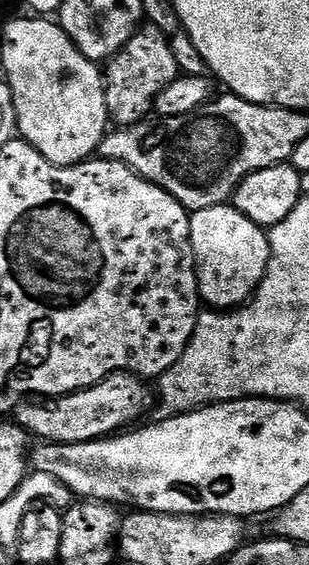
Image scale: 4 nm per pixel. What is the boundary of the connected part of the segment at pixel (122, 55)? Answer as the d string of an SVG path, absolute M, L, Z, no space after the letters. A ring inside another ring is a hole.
M146 24L135 32L132 40L113 58L104 70L106 107L115 127L137 126L151 117L154 101L180 76L170 38L160 28Z

